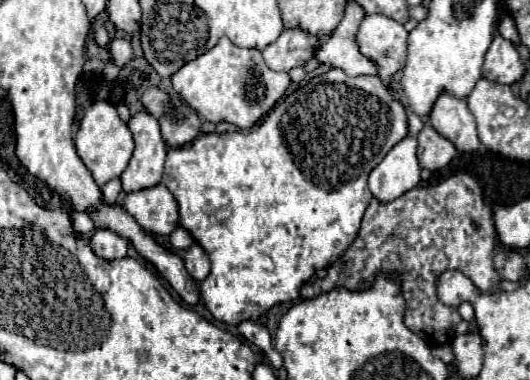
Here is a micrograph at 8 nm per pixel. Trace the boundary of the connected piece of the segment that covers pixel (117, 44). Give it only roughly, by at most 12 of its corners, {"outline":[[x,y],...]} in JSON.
{"outline":[[127,39],[111,41],[115,65],[127,65],[133,59]]}

